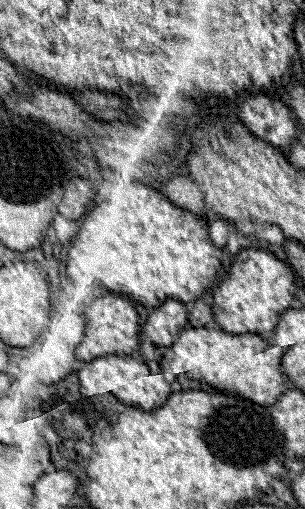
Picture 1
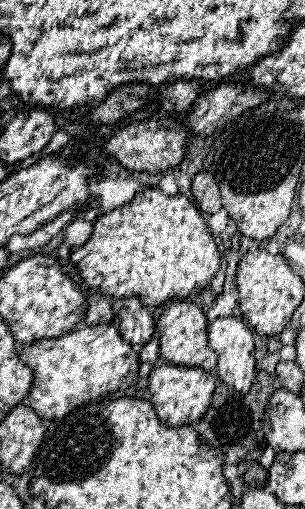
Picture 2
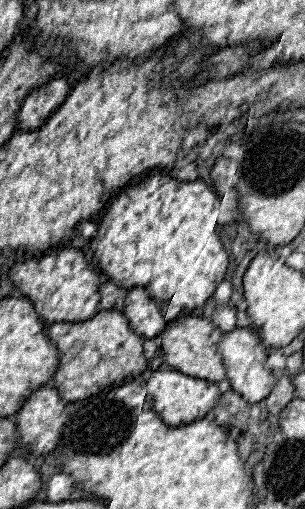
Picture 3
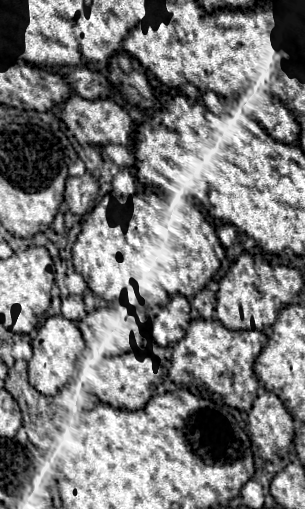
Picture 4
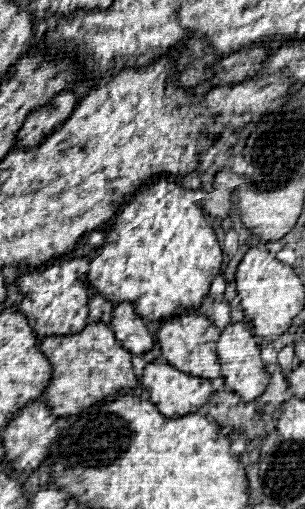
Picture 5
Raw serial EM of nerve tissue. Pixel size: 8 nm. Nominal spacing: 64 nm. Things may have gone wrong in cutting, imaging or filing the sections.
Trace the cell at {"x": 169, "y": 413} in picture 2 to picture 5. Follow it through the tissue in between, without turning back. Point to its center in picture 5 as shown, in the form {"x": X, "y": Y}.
{"x": 172, "y": 393}

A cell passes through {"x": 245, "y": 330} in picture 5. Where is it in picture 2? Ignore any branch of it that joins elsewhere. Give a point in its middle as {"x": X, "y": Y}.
{"x": 234, "y": 345}

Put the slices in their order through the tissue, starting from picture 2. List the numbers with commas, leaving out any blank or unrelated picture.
2, 1, 4, 3, 5

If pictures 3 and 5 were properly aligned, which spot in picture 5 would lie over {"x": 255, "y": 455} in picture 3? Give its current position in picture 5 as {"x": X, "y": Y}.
{"x": 250, "y": 456}

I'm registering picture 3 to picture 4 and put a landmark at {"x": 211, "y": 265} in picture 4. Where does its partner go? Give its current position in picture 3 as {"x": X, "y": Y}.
{"x": 101, "y": 258}

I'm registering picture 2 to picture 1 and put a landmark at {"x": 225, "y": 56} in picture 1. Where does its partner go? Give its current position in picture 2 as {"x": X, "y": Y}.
{"x": 71, "y": 66}

